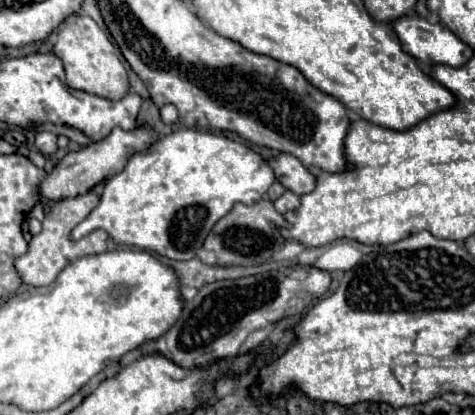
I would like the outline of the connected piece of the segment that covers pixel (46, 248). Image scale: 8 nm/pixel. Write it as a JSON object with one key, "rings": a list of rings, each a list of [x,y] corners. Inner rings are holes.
{"rings":[[[90,190],[90,192],[80,194],[76,198],[60,200],[50,208],[46,218],[42,220],[42,232],[30,240],[28,252],[16,260],[16,270],[18,270],[18,274],[22,276],[22,280],[26,284],[30,284],[30,286],[48,286],[48,282],[54,282],[56,274],[68,262],[74,262],[76,258],[82,258],[82,256],[88,256],[88,254],[100,254],[100,252],[106,250],[108,234],[102,232],[102,230],[92,232],[92,234],[88,234],[88,236],[84,236],[80,240],[70,238],[72,228],[76,224],[80,224],[98,206],[98,202],[100,202],[100,194]]]}

